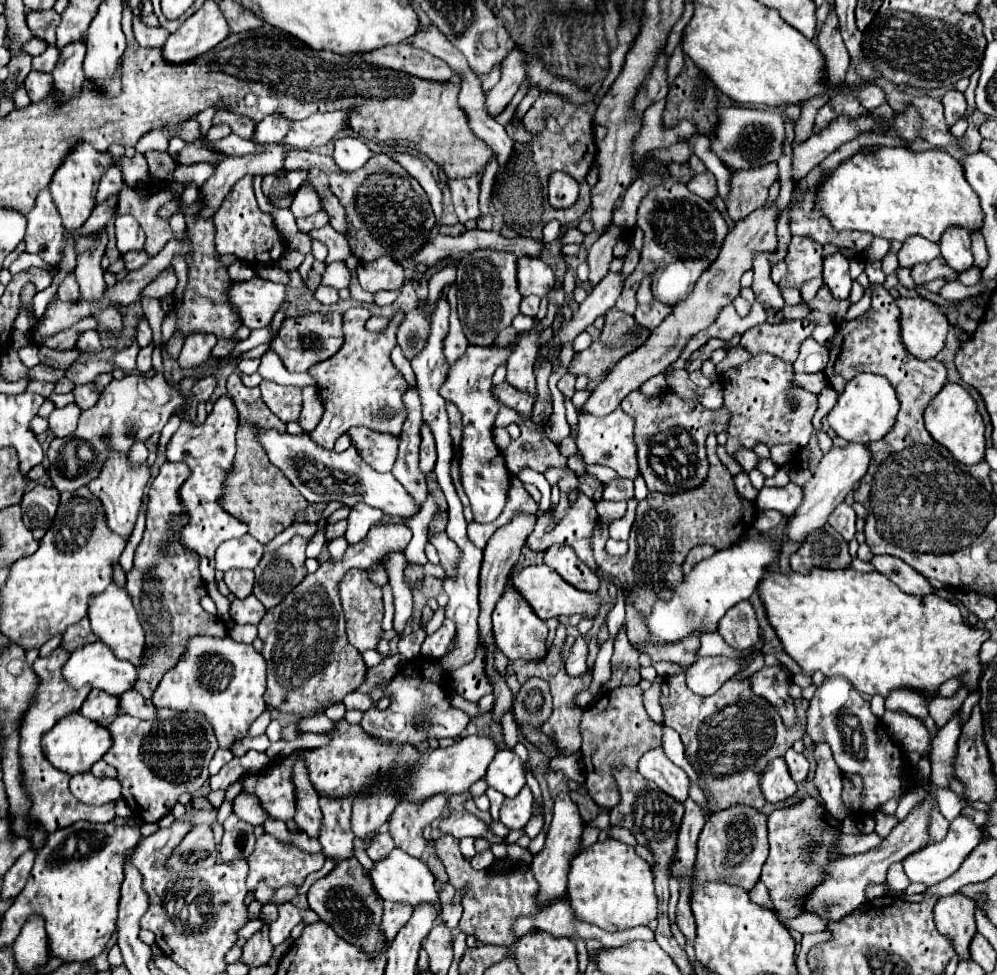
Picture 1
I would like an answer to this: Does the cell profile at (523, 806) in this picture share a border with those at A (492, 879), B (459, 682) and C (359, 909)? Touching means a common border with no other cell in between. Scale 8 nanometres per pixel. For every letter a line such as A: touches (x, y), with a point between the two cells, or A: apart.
A: apart
B: apart
C: apart

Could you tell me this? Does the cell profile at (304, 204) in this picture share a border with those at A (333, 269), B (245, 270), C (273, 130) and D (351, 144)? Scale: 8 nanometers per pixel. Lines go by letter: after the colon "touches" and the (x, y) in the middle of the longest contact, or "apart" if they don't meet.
A: apart
B: apart
C: apart
D: apart

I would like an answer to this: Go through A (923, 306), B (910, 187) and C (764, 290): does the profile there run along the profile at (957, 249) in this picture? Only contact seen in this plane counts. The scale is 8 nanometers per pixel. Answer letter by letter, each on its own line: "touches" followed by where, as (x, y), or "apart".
A: apart
B: touches (953, 226)
C: apart

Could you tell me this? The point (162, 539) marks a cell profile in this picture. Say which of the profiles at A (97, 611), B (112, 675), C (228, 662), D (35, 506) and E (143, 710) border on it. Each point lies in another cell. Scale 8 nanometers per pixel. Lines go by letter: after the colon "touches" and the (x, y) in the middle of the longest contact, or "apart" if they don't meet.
A: touches (141, 625)
B: touches (137, 676)
C: touches (183, 654)
D: apart
E: touches (141, 694)

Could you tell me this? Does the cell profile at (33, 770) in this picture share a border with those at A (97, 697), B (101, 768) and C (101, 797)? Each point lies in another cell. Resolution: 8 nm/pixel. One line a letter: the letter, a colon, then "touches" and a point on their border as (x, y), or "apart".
A: touches (84, 699)
B: apart
C: touches (83, 802)

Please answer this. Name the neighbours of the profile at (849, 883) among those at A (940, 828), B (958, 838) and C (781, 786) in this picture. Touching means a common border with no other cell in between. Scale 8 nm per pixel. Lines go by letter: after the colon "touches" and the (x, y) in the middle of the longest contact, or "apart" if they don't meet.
A: touches (926, 828)
B: touches (914, 852)
C: apart

